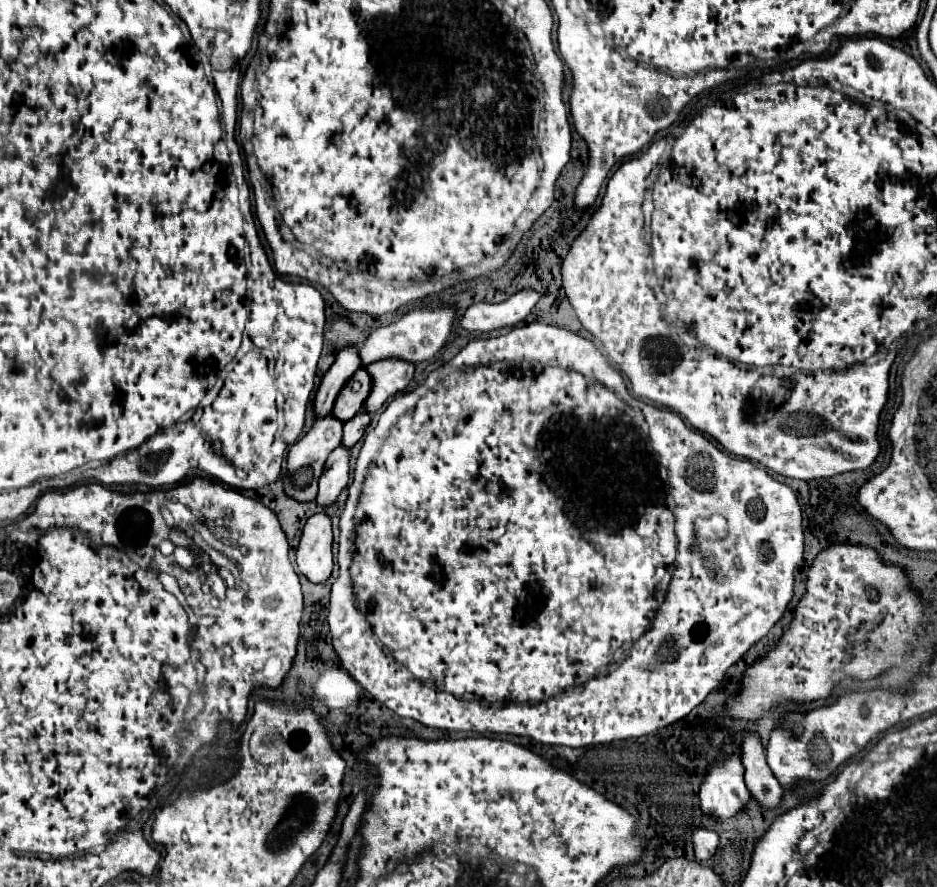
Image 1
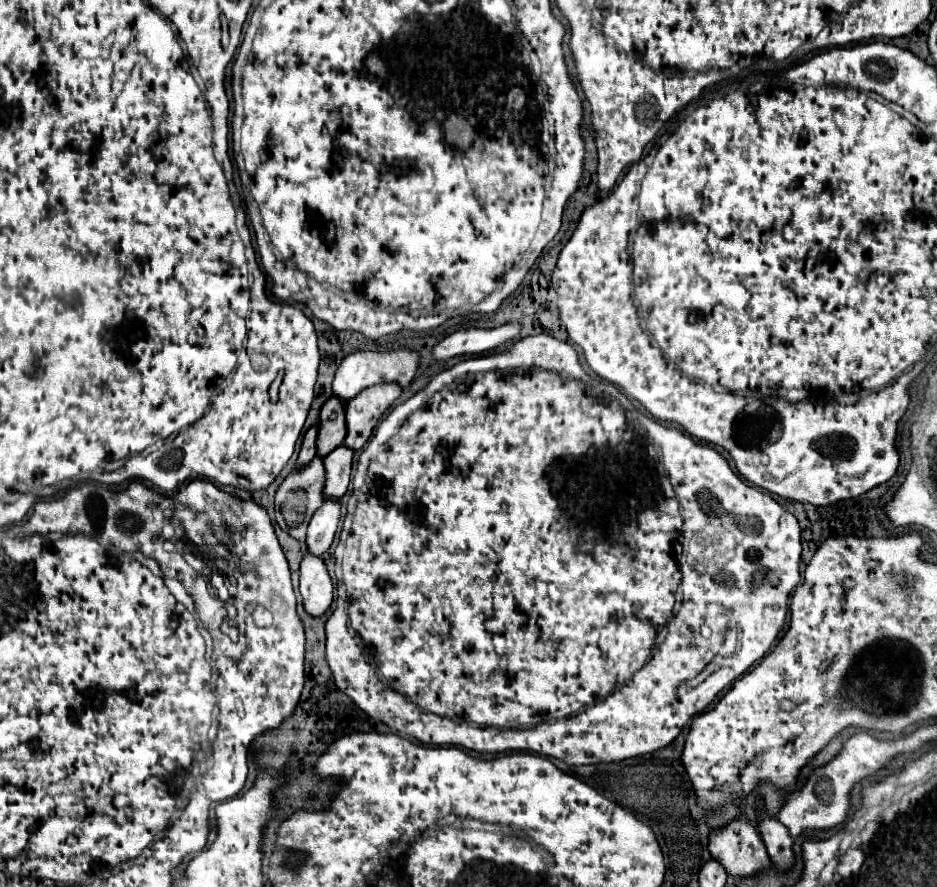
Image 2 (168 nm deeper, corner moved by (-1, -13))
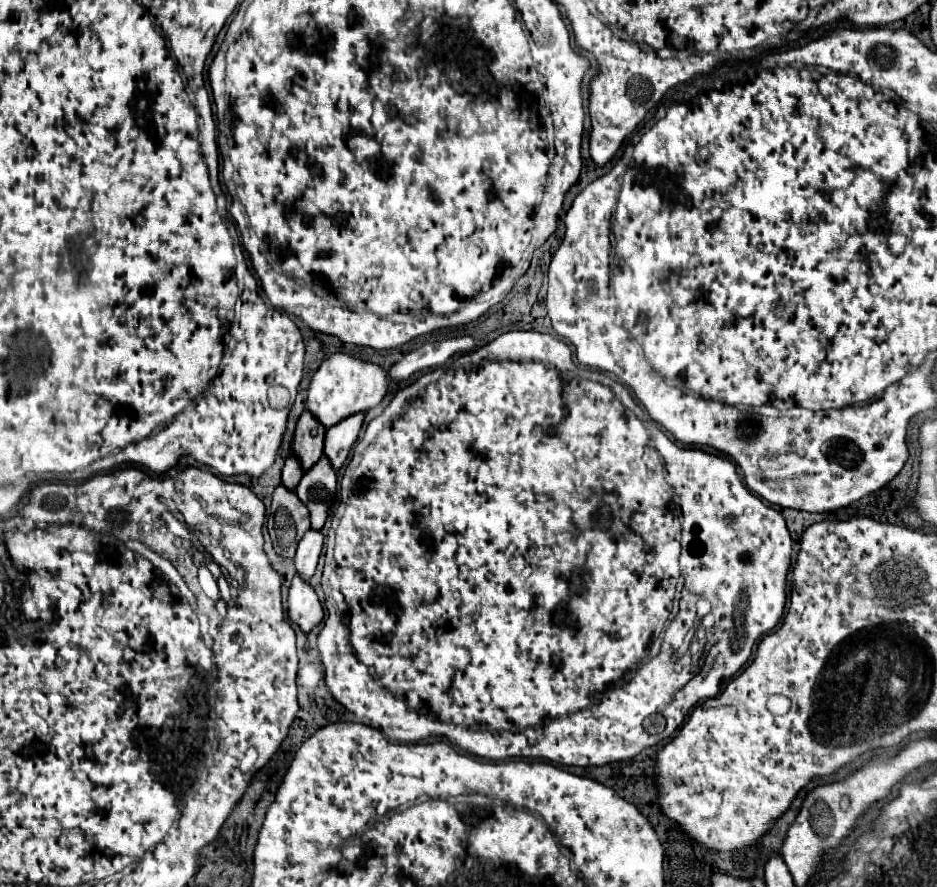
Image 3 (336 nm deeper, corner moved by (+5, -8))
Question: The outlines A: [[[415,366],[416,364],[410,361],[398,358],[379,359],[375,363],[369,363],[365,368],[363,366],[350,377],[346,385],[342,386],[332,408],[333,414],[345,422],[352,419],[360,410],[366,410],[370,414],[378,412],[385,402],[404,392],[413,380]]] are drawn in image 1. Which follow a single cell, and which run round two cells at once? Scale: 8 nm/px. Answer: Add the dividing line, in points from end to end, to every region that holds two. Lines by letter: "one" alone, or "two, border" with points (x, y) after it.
A: two, border (365, 368), (371, 377), (372, 386), (362, 405), (363, 409)

